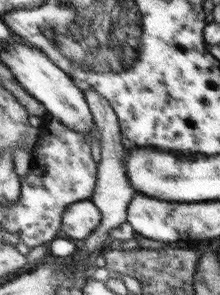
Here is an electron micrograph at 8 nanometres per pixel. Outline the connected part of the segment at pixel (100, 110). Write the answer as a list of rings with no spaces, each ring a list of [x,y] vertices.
[[[86,91],[91,109],[96,117],[96,125],[98,125],[99,133],[102,135],[102,160],[99,164],[100,181],[96,188],[94,201],[104,213],[104,223],[98,228],[87,240],[85,240],[84,248],[86,255],[92,255],[96,249],[103,249],[106,241],[110,239],[111,231],[120,227],[124,222],[129,221],[129,207],[132,200],[136,197],[138,191],[134,188],[134,182],[130,180],[128,174],[128,147],[124,145],[124,134],[120,123],[119,115],[116,109],[112,107],[112,103],[98,91]]]

